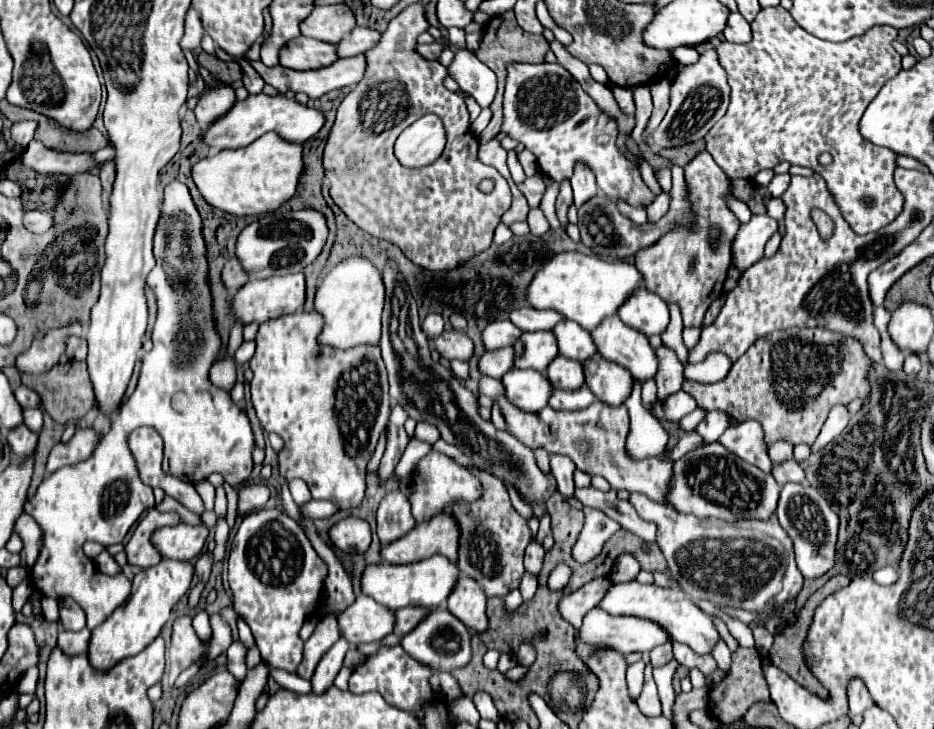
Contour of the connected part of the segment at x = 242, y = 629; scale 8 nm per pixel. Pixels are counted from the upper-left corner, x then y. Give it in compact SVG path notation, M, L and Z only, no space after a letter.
M237 618L237 627L240 641L249 650L255 643L250 627L241 618Z

